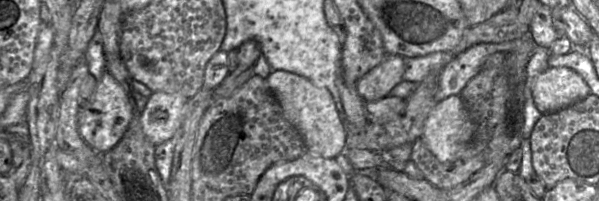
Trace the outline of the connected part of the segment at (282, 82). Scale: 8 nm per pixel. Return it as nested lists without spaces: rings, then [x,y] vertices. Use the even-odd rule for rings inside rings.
[[[275,70],[266,78],[282,108],[285,119],[302,136],[308,153],[326,159],[336,159],[347,149],[347,135],[332,94],[314,85],[307,78],[284,70]]]

